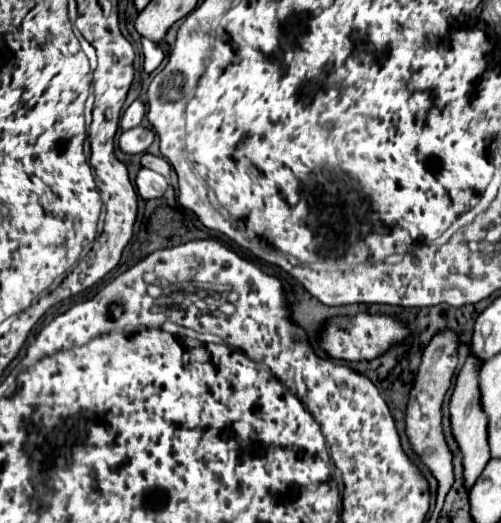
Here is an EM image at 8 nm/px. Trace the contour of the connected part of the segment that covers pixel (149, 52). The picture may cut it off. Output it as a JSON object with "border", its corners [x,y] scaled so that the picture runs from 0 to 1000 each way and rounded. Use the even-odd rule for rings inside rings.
{"border":[[[283,73],[283,96],[287,96],[287,134],[291,138],[307,138],[323,115],[327,115],[327,99],[319,96],[319,88],[295,73]]]}

